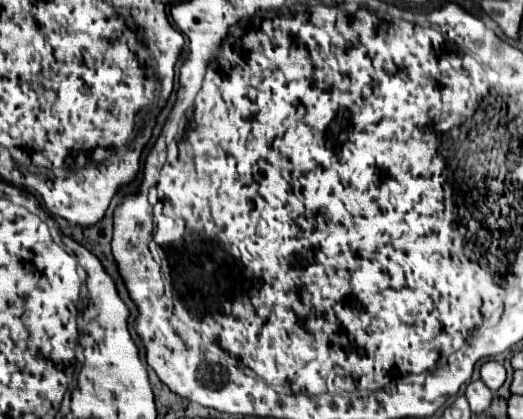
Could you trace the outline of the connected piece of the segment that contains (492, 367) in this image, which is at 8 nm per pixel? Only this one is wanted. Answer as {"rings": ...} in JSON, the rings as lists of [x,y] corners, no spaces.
{"rings":[[[487,361],[487,363],[483,363],[483,367],[481,367],[481,379],[483,379],[483,383],[485,383],[491,391],[497,391],[497,389],[505,383],[507,371],[505,371],[503,363],[499,363],[499,361]]]}

